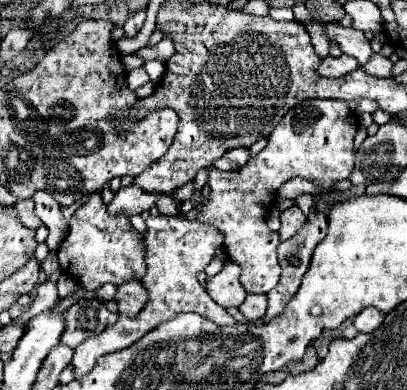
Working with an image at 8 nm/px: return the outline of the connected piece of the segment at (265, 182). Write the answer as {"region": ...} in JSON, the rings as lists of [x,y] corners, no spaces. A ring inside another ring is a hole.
{"region":[[[304,100],[290,108],[280,124],[268,136],[262,152],[250,158],[250,164],[236,172],[222,172],[210,166],[208,188],[210,198],[200,210],[198,218],[214,224],[224,234],[224,252],[242,268],[242,286],[248,294],[270,292],[280,278],[280,264],[276,248],[280,244],[278,232],[266,226],[266,214],[276,190],[294,176],[310,178],[322,186],[332,186],[352,174],[354,168],[354,134],[358,130],[356,114],[344,100]]]}

